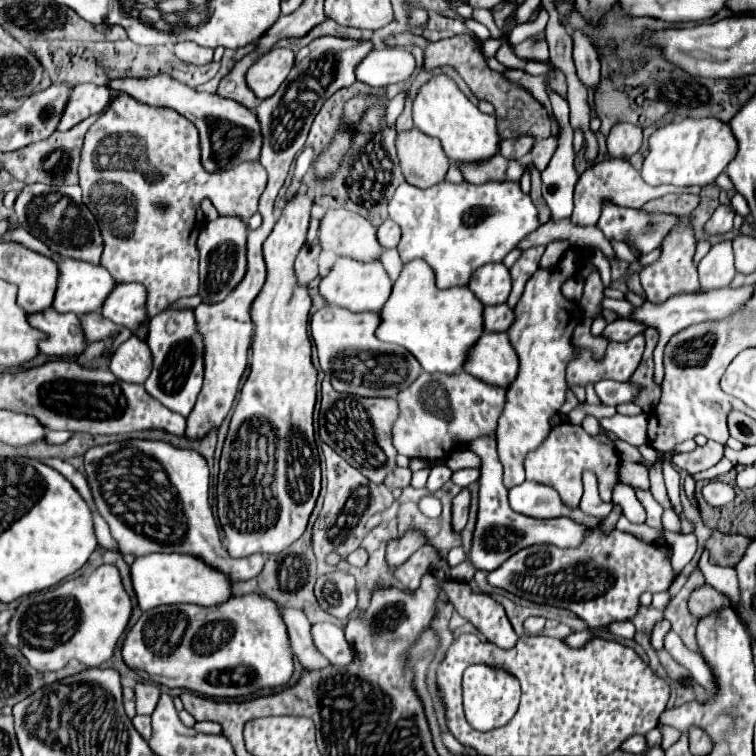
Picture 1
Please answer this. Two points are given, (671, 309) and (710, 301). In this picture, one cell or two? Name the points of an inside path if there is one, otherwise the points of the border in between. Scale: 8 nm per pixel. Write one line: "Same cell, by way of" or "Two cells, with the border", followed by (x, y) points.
Same cell, by way of (690, 303)

